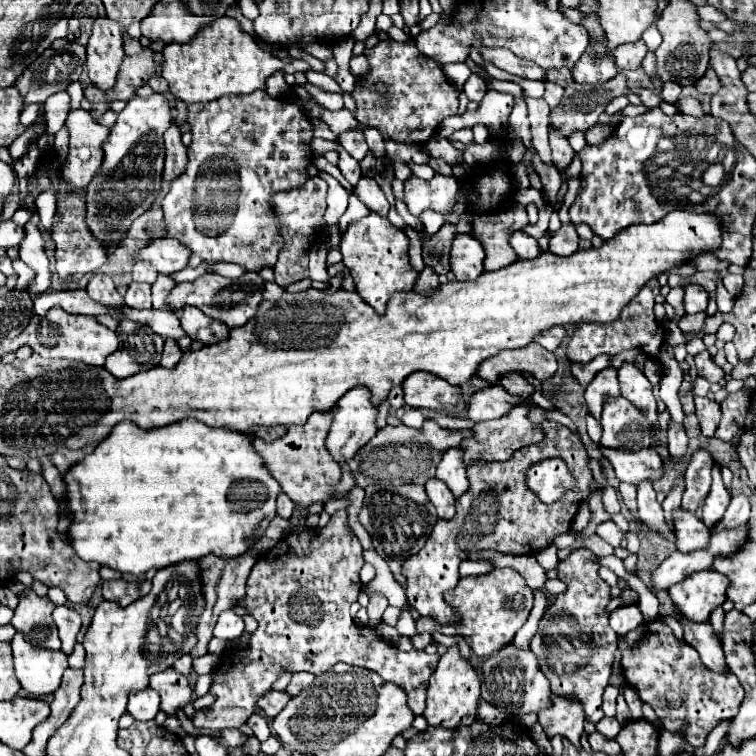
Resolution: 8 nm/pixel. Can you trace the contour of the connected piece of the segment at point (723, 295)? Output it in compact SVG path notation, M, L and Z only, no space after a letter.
M720 280L718 283L716 302L718 311L722 313L730 312L734 306L734 298L725 289L722 280Z

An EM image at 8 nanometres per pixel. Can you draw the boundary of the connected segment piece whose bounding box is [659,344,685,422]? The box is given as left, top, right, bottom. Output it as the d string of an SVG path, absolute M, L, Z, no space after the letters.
M663 344L661 362L665 364L665 374L663 374L663 380L661 380L659 396L665 402L671 418L681 422L683 416L685 416L683 410L681 410L681 402L679 402L679 386L683 382L683 374L681 374L677 360L673 358L673 346L671 344Z

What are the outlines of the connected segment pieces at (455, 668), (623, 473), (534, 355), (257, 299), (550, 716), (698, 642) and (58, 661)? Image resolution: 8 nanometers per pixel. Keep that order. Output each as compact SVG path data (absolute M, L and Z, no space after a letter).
M451 646L447 650L447 654L441 656L439 666L429 680L427 708L423 712L429 726L443 726L443 728L449 728L449 730L455 730L459 724L471 726L475 722L477 700L481 696L479 684L481 684L479 682L479 672L467 660L461 658L457 646Z
M645 448L639 452L629 450L603 450L605 458L613 464L615 474L621 482L639 484L643 480L659 480L663 476L663 460L653 448Z
M531 342L523 348L503 350L495 358L487 358L487 362L479 364L475 376L487 380L489 384L497 384L509 372L527 372L539 382L545 382L555 376L557 360L553 352L543 350L543 346Z
M203 274L199 276L197 280L193 282L181 282L177 284L171 294L167 296L167 308L171 310L181 310L185 306L195 306L199 308L203 314L207 314L209 318L215 318L219 322L225 322L227 328L237 328L237 326L243 326L247 324L255 312L257 312L257 306L261 304L263 300L263 278L261 276L249 276L249 274L243 274L241 278L237 280L229 280L229 278L223 278L219 274Z
M553 696L553 706L539 712L539 724L543 726L547 738L563 736L575 748L579 748L579 740L583 734L583 706L579 702L567 702L565 698Z
M683 618L681 626L683 626L685 642L699 652L703 664L709 670L727 672L727 664L723 662L723 648L721 648L719 638L713 634L711 624L709 622L695 624L695 622L689 622L687 618Z
M17 632L11 640L17 678L31 696L49 696L61 686L61 676L67 668L67 656L59 650L31 646Z

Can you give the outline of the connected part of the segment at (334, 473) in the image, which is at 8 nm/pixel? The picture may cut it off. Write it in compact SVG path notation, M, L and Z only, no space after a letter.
M311 414L311 418L303 426L291 426L289 432L275 442L263 442L259 438L253 440L255 450L263 454L267 468L271 470L271 474L275 474L275 480L281 484L283 492L291 498L291 502L297 506L289 520L291 530L295 534L307 528L307 516L309 516L307 508L315 502L327 502L331 498L331 486L339 482L339 466L331 462L331 454L327 454L325 448L329 428L331 428L331 414Z

